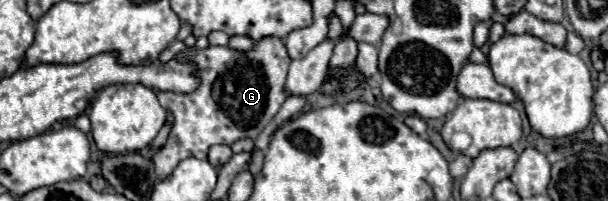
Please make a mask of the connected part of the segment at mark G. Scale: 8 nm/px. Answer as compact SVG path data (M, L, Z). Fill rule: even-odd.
M262 37L252 51L240 53L228 47L206 47L176 55L180 61L196 63L202 85L194 93L158 93L158 101L174 115L168 141L154 155L158 181L168 177L172 169L188 157L206 159L208 149L216 143L232 145L238 139L256 139L272 121L286 101L284 81L290 65L286 45L278 37Z

